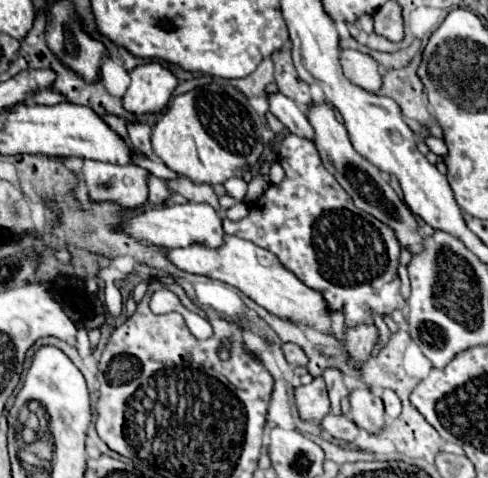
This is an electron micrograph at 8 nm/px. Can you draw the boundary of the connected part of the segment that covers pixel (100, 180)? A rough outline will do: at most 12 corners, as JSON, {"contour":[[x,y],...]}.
{"contour":[[84,160],[92,200],[124,208],[148,200],[148,172],[136,164]]}

